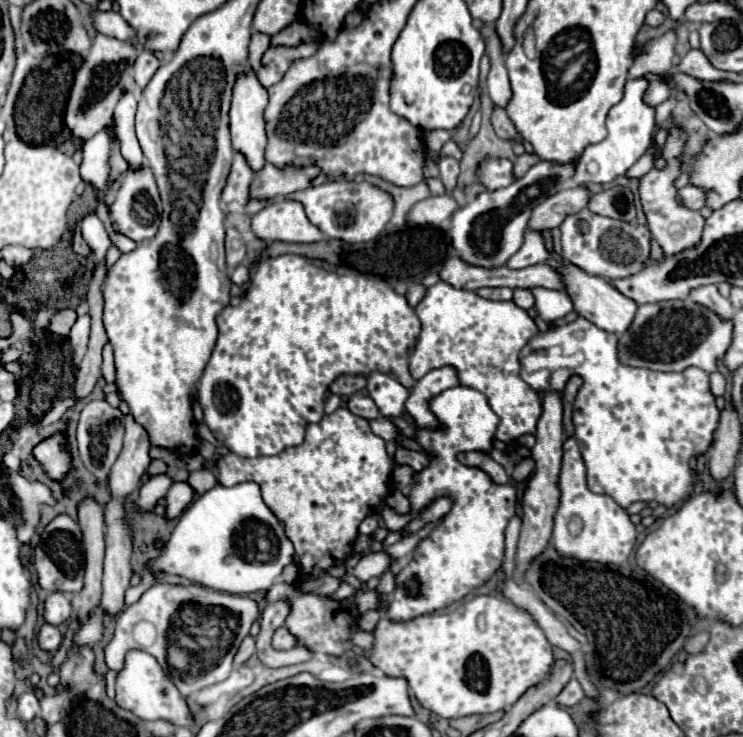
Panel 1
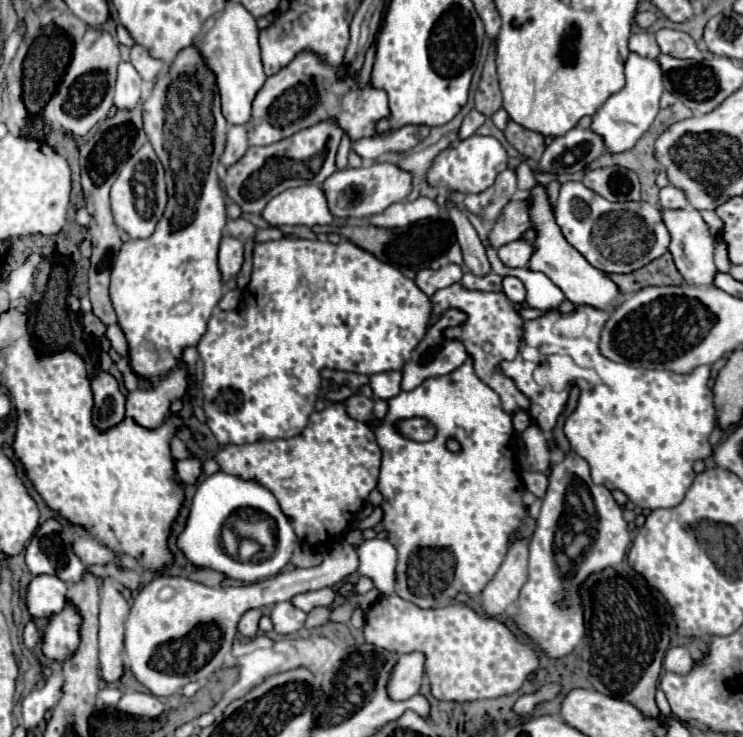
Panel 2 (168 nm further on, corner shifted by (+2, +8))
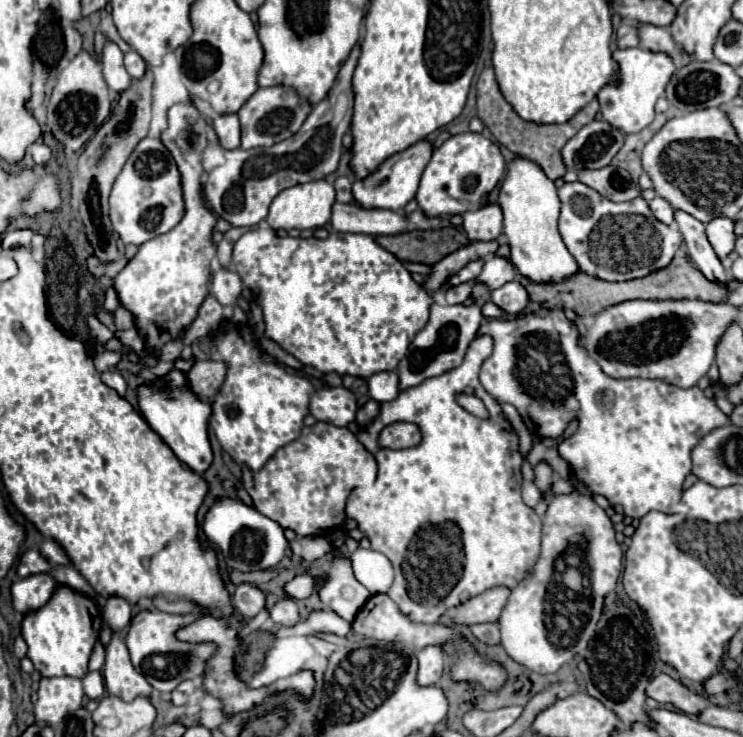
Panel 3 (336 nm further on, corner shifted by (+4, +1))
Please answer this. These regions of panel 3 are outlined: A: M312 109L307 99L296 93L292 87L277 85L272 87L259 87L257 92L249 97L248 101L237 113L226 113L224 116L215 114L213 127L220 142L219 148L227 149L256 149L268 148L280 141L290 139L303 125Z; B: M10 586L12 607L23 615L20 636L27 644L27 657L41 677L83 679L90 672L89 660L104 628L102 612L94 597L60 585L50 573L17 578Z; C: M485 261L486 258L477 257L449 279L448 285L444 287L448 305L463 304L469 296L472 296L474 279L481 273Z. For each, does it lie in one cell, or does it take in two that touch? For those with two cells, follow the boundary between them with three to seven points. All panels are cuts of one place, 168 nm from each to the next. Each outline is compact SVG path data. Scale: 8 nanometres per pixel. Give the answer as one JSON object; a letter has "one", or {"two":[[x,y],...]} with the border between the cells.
{"A":{"two":[[236,113],[239,121],[240,147]]},"B":{"two":[[58,584],[41,606],[27,612],[23,616]]},"C":{"two":[[473,282],[461,282],[444,290]]}}

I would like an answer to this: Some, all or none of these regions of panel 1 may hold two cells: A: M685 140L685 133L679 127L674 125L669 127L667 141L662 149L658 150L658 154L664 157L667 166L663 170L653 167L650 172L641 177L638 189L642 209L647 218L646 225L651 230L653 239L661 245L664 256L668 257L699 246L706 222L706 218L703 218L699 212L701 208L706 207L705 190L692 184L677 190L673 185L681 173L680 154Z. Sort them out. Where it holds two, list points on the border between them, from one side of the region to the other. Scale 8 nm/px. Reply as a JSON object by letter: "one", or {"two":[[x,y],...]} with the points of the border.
{"A":{"two":[[677,190],[675,198],[682,205],[698,211]]}}

